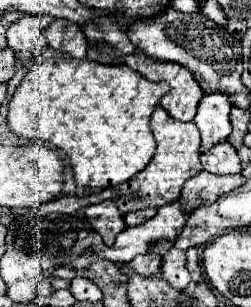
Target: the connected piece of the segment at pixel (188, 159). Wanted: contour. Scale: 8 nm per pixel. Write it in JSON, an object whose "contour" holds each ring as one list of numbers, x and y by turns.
{"contour":[[161,106,155,108,153,118,151,118,151,130,155,134,157,140,157,152,151,158,151,162,147,164,145,170,141,170,139,174,135,174,129,182,125,182,123,186,117,188,109,188,103,190,95,196,87,196,87,198,77,198,77,196,63,196,59,200,51,200,51,204,39,208,41,212,63,212,63,214,75,214,77,210,81,210,81,206,89,206,89,204,97,204,103,200,113,200,119,208,121,214,127,212,135,212,135,210,143,210,143,208,161,208,163,204,175,202,181,196,181,188,183,184,195,176,195,172,203,170,201,162,199,162,199,128,195,122,179,122,175,118,171,118]]}

